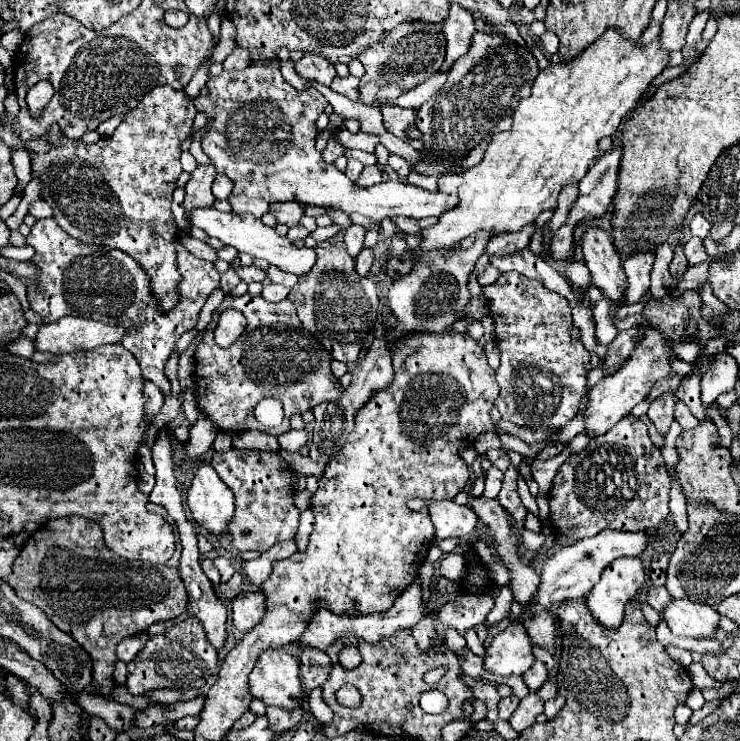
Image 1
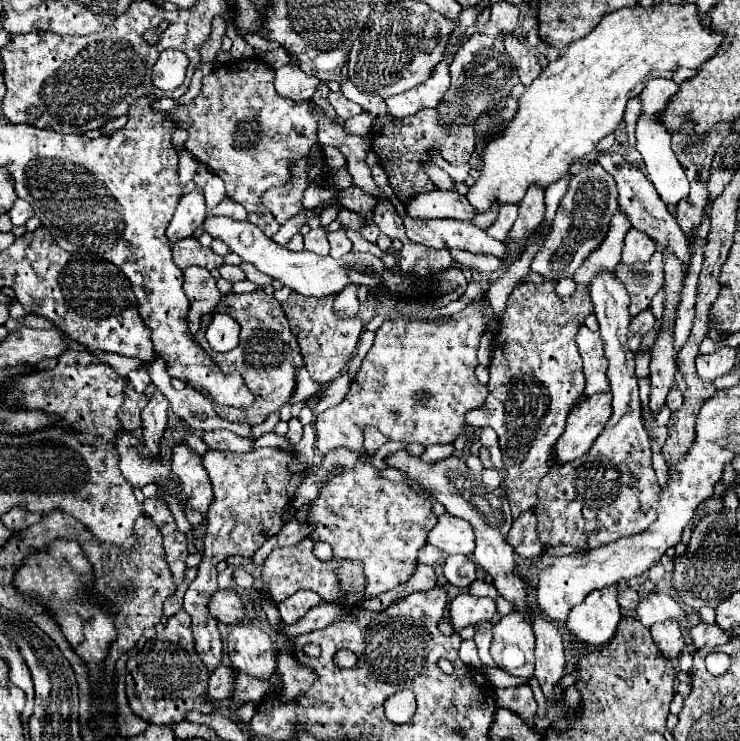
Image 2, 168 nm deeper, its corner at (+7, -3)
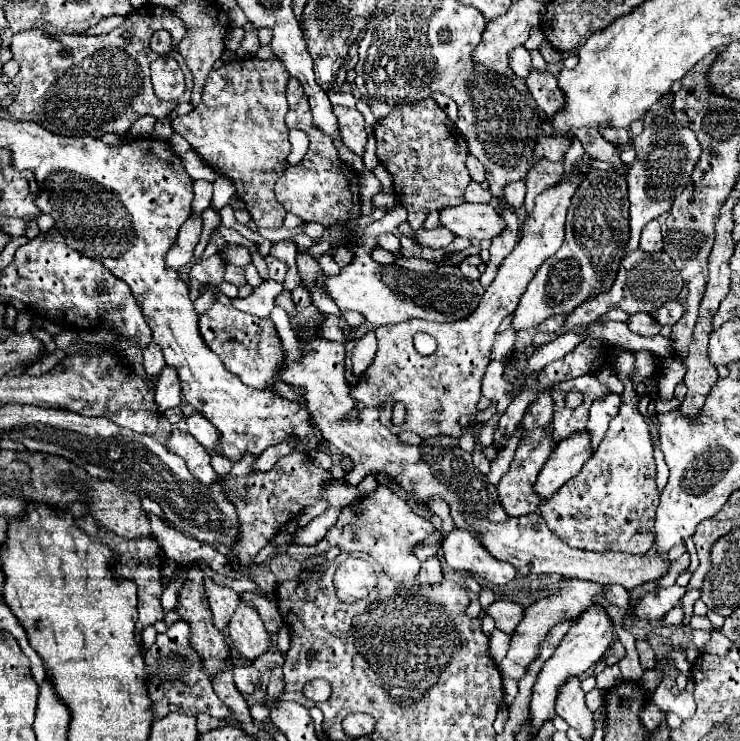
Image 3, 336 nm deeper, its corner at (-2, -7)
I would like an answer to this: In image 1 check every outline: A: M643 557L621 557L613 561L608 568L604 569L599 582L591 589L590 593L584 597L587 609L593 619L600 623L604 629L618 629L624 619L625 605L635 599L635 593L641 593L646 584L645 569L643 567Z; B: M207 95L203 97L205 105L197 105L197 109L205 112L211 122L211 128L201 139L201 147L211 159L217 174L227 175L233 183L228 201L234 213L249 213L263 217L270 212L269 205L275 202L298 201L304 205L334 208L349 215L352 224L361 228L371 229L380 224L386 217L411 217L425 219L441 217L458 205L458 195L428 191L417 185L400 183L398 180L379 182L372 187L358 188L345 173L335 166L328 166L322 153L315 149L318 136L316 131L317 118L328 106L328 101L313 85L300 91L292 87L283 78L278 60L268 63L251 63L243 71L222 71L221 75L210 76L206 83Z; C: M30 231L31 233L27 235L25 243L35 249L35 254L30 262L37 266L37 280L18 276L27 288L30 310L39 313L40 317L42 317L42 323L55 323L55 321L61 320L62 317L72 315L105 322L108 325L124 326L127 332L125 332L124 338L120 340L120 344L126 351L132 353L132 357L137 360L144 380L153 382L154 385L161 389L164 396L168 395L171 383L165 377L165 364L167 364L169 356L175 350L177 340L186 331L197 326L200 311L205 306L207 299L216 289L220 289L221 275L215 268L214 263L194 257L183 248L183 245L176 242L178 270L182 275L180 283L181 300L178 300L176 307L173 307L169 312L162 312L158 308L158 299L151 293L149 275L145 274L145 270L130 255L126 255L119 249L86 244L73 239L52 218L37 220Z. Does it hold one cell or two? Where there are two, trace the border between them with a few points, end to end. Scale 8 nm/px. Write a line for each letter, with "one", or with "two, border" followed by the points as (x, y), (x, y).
A: one
B: one
C: one

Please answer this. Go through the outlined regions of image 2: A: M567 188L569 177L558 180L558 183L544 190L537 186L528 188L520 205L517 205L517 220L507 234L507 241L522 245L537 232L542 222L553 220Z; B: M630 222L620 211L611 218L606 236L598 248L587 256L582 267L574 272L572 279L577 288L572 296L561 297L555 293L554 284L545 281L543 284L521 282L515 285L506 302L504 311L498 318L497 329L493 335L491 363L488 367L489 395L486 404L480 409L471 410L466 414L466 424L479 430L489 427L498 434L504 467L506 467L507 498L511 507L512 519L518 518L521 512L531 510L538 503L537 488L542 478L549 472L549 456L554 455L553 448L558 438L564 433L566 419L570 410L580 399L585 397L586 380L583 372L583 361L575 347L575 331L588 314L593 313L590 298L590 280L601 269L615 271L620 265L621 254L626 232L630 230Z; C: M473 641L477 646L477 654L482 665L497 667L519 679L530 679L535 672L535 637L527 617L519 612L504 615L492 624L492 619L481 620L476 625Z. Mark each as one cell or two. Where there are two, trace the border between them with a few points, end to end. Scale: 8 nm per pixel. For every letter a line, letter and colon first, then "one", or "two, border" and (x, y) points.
A: two, border (544, 190), (542, 214), (546, 219)
B: one
C: two, border (493, 626), (488, 652), (495, 666)

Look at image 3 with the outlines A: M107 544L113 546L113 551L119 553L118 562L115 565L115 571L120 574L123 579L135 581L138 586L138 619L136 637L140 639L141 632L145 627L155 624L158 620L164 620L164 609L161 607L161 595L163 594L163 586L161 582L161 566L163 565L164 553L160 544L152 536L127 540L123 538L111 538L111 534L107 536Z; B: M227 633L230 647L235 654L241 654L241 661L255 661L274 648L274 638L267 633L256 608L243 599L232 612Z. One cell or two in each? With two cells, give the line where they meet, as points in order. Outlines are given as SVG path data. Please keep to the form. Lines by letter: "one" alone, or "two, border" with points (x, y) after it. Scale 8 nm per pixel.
A: one
B: one

